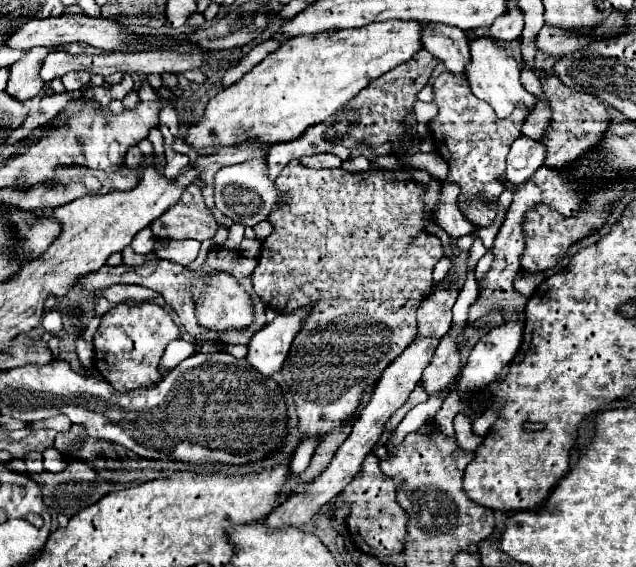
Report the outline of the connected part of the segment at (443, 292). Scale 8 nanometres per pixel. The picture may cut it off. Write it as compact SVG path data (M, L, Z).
M442 280L436 292L422 300L418 308L418 334L416 338L442 338L452 326L452 306L458 290L452 288L452 280Z

